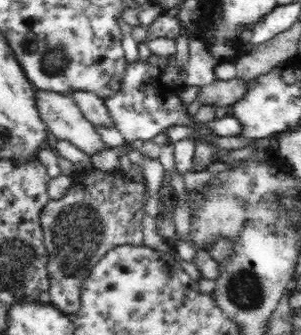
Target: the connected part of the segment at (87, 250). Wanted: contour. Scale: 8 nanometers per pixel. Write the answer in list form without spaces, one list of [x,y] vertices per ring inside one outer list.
[[[93,169],[89,174],[79,172],[75,182],[65,195],[56,200],[47,200],[40,213],[40,224],[45,231],[45,247],[49,252],[47,270],[50,278],[50,301],[66,314],[80,308],[80,291],[84,279],[103,255],[113,247],[123,244],[143,244],[143,184],[131,182],[120,170],[103,173]]]

